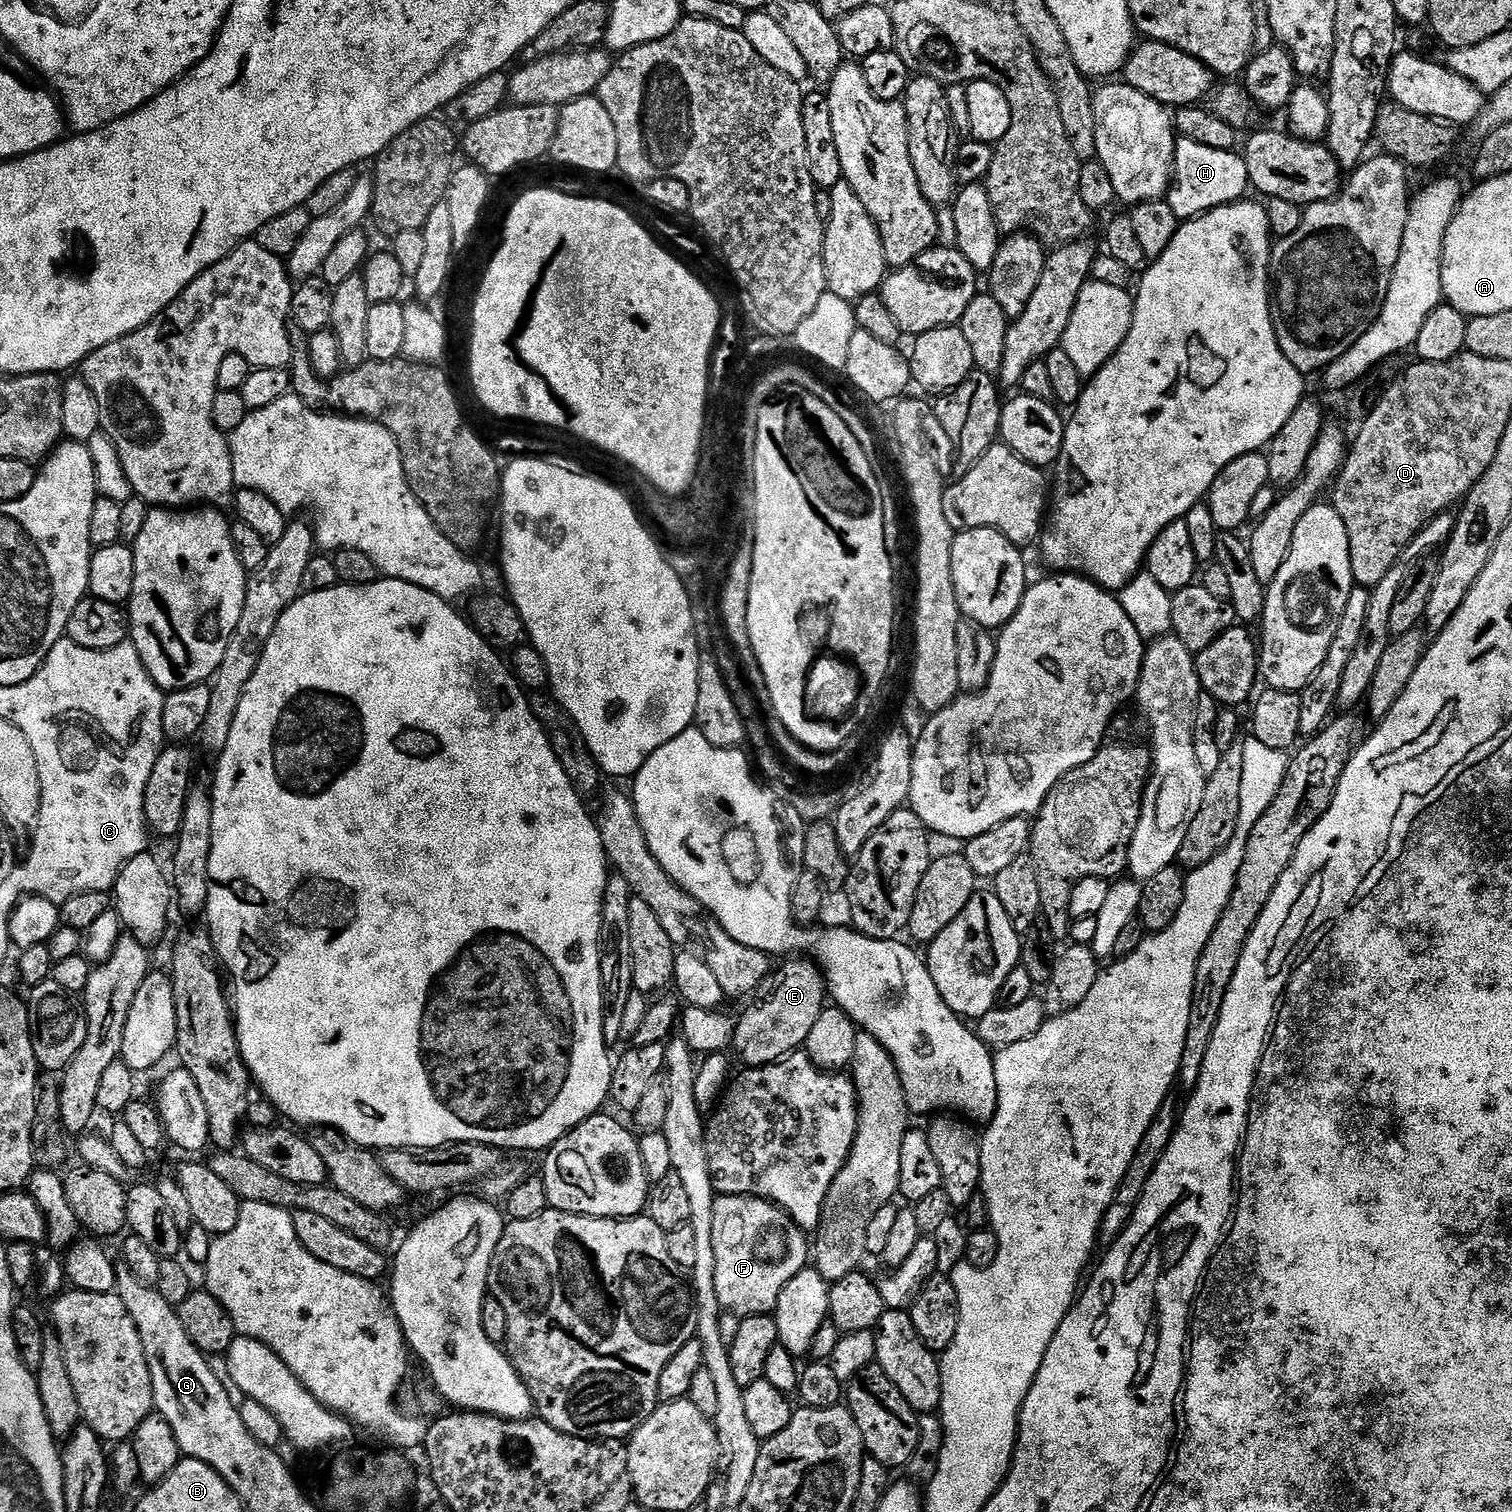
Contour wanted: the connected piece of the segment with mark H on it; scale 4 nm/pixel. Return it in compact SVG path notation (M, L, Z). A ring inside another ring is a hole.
M1180 138L1176 142L1176 157L1172 167L1172 182L1168 186L1166 199L1170 210L1181 220L1195 220L1196 217L1212 212L1227 204L1245 199L1249 191L1248 171L1243 155L1233 150L1213 150L1199 142Z

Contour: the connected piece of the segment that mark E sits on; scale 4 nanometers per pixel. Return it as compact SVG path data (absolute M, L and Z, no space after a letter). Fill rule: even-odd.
M788 958L781 964L784 965L777 972L775 969L760 983L751 997L752 1005L741 1014L740 1020L738 1016L735 1021L731 1047L736 1048L745 1069L764 1068L768 1064L776 1064L779 1060L784 1060L794 1052L801 1051L810 1029L814 1027L814 1022L818 1022L818 1014L822 1014L826 1007L826 985L821 973L807 959Z

